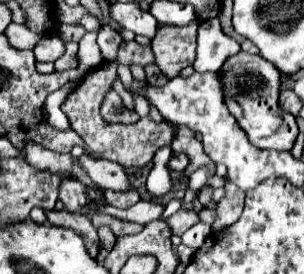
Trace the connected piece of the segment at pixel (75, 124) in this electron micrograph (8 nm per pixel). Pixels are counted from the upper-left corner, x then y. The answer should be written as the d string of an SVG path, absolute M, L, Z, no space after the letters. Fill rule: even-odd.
M123 41L119 45L119 51L117 51L117 59L115 61L103 61L97 69L89 71L83 79L83 83L79 83L79 87L75 87L73 93L69 93L69 97L63 101L61 109L63 113L69 117L71 121L71 129L75 133L81 135L85 147L89 149L89 155L95 157L95 159L109 159L109 161L115 161L119 163L123 169L131 169L131 167L145 167L157 149L165 147L165 145L171 145L173 137L175 137L175 125L167 123L167 121L161 121L161 123L155 123L153 119L139 119L137 123L133 125L123 125L123 123L107 123L103 117L101 117L101 105L103 105L103 99L105 95L109 93L109 89L113 87L113 83L119 79L117 77L117 67L119 65L141 65L141 67L147 67L155 63L155 57L153 57L153 51L151 51L151 45L139 45L137 41Z

